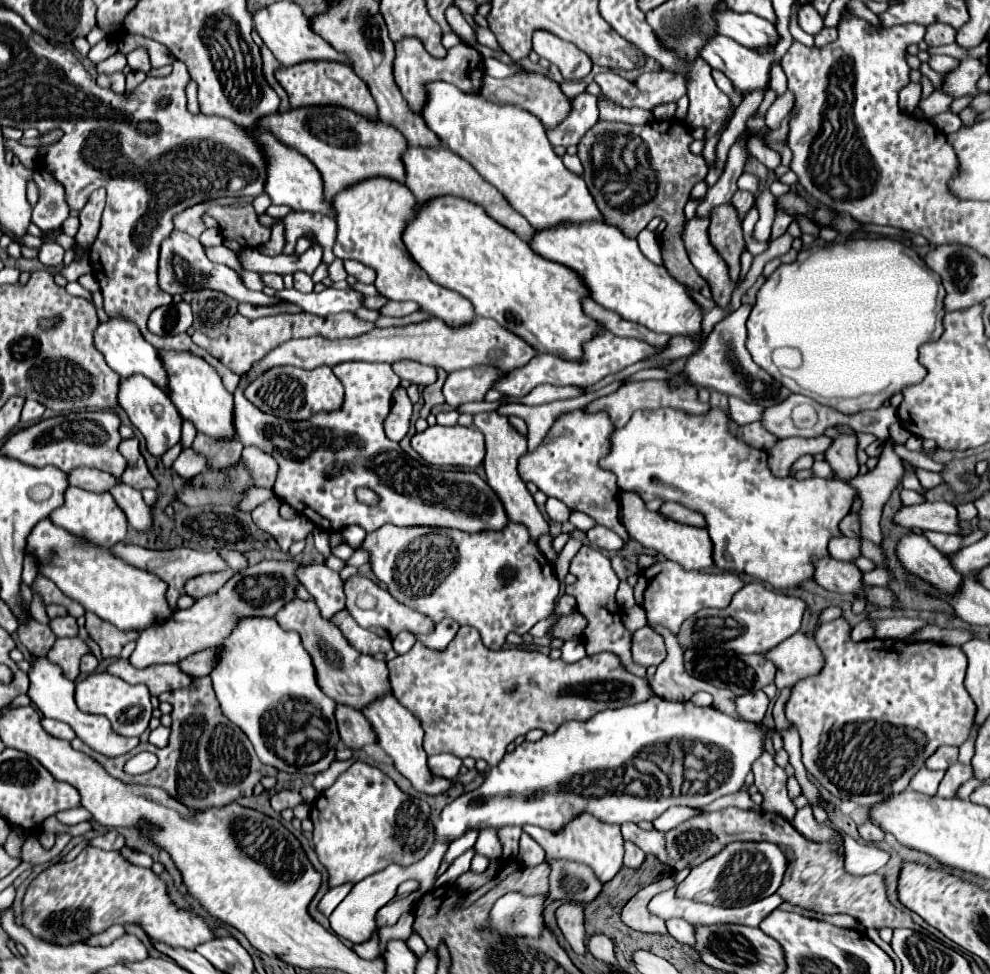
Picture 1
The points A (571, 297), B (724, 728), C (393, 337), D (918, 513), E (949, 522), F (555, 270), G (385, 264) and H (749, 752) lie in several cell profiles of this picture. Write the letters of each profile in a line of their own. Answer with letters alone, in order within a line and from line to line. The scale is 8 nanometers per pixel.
A F
B H
C
D E
G

